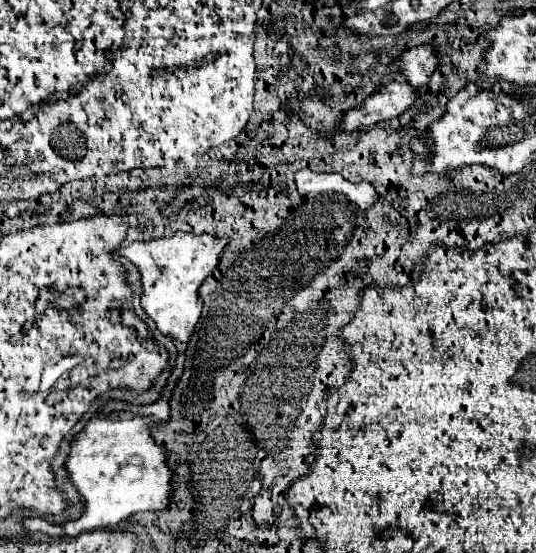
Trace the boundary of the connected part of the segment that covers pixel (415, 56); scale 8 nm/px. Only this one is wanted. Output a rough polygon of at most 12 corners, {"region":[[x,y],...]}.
{"region":[[431,43],[407,49],[395,65],[413,87],[437,69]]}

